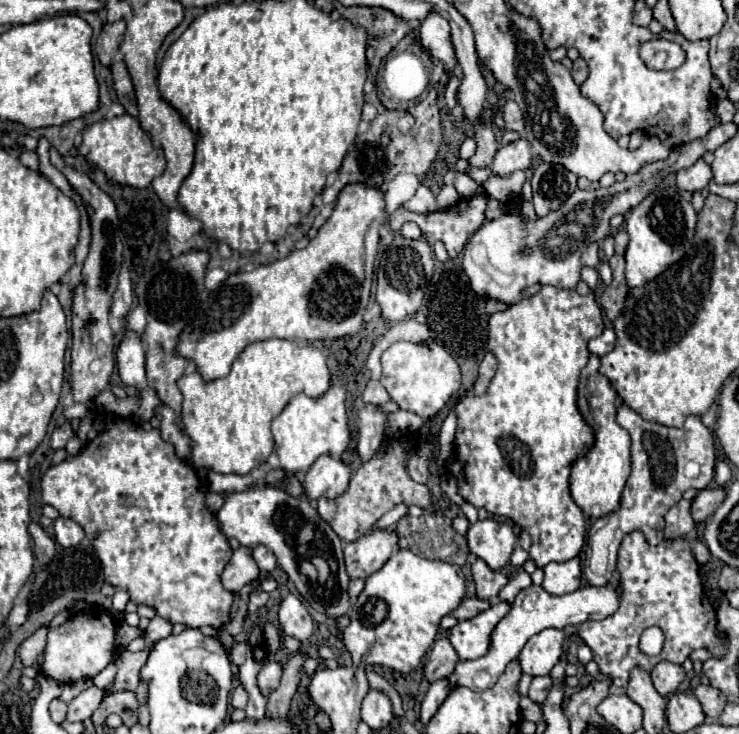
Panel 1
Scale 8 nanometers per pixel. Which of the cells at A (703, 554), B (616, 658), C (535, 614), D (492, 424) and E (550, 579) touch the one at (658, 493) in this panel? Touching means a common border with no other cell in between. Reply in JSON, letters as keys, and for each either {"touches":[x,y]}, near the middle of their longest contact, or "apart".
{"A":"apart","B":{"touches":[629,533]},"C":{"touches":[597,585]},"D":{"touches":[587,539]},"E":{"touches":[582,570]}}

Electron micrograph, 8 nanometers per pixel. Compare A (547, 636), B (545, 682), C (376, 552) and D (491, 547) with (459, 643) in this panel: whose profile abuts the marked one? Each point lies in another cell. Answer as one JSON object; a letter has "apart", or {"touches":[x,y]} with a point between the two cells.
{"A":"apart","B":"apart","C":"apart","D":"apart"}

